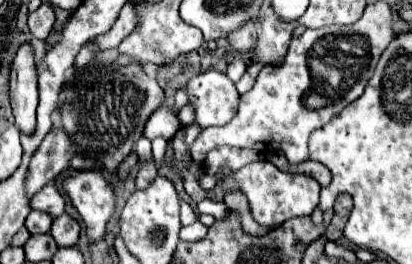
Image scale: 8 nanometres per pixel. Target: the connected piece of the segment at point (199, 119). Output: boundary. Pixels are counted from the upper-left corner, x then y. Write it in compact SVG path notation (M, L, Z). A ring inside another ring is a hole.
M200 73L190 79L186 85L186 93L190 105L194 107L194 123L184 127L184 143L188 147L186 155L190 163L190 147L198 139L198 135L210 125L224 125L234 117L234 109L238 105L240 93L236 91L234 83L224 73Z

